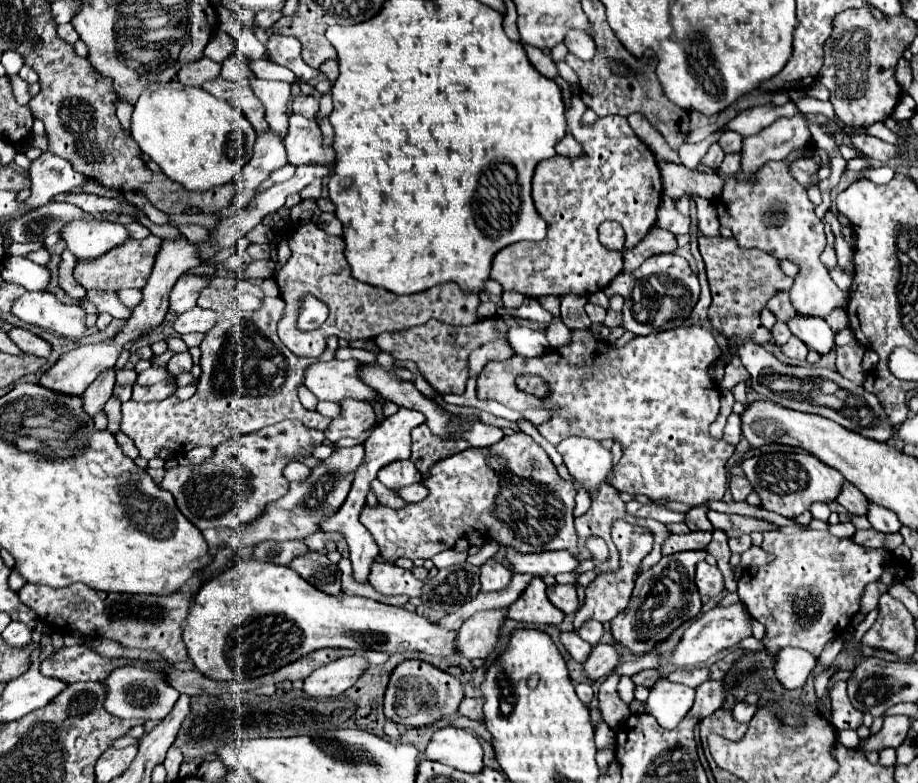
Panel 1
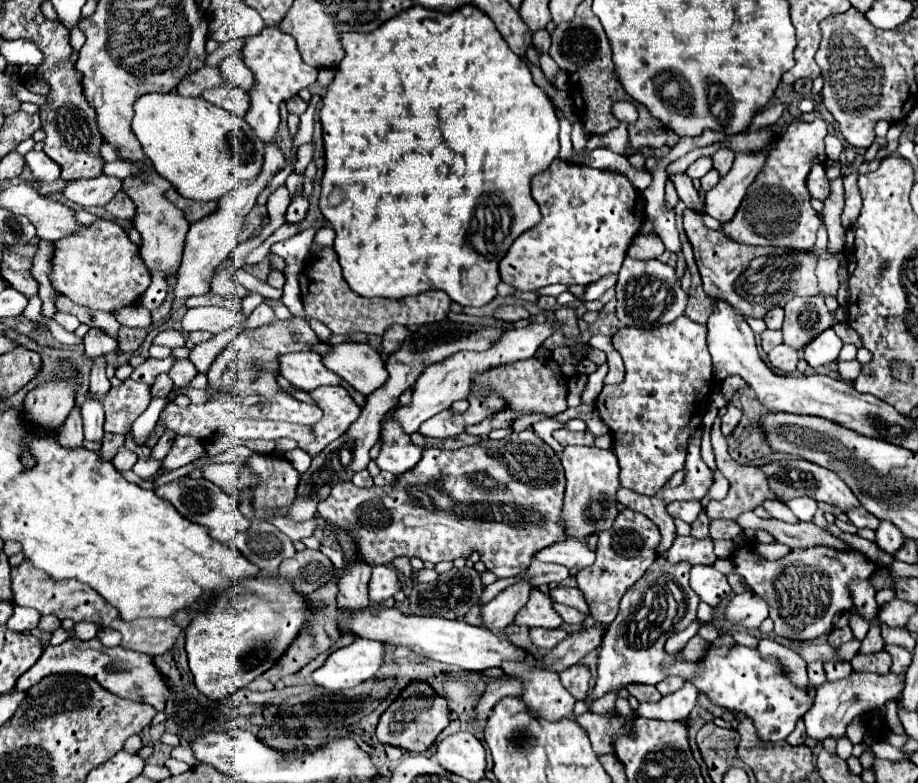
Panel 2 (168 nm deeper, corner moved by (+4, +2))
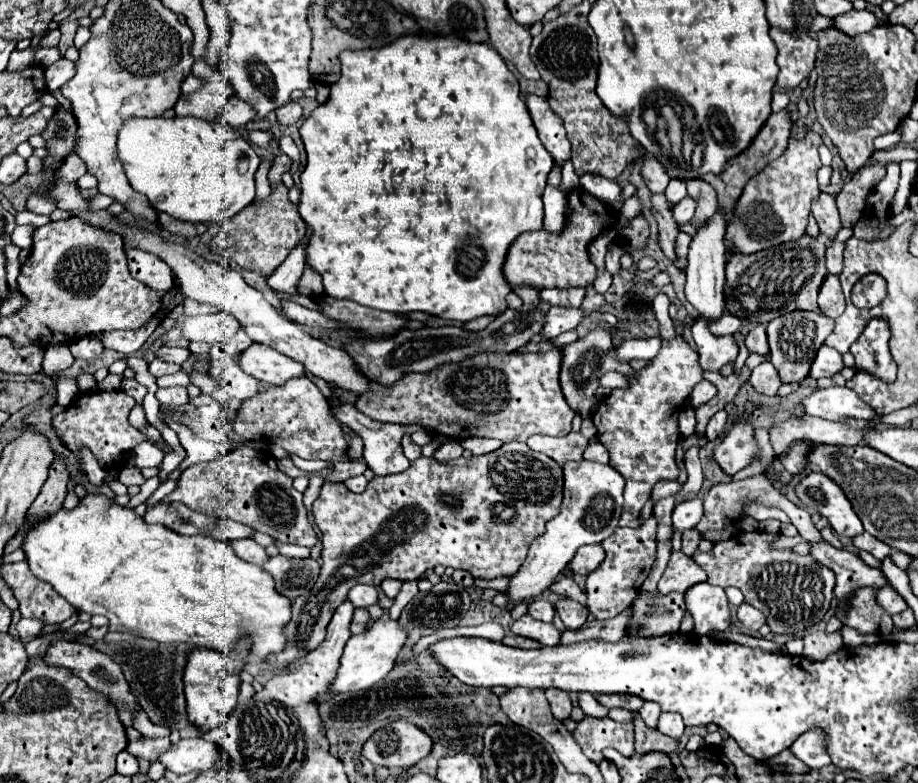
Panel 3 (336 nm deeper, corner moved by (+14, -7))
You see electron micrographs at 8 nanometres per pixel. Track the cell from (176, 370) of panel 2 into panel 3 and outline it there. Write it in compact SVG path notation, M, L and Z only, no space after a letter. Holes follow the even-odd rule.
M173 386L173 388L159 388L157 390L157 400L165 406L173 406L173 408L181 408L185 404L189 404L189 394L187 388L183 386Z

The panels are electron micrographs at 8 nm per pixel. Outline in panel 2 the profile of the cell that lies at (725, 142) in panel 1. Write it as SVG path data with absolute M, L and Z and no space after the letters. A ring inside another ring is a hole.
M721 147L721 149L713 155L713 167L719 169L721 175L725 175L725 173L731 169L731 165L733 165L733 157L735 157L733 151L727 151L727 147Z

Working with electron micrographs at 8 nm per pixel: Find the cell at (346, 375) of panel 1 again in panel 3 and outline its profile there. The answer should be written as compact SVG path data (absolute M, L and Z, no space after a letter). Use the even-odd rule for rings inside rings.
M251 344L247 350L243 350L237 358L237 364L241 366L245 374L261 380L263 384L271 384L271 386L283 384L289 378L305 374L301 364L261 344Z

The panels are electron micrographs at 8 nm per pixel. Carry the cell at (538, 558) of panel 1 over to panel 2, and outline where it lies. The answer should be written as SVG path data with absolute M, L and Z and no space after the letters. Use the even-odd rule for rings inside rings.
M567 539L563 543L555 543L551 547L545 547L543 551L535 553L533 559L543 561L543 563L557 563L567 569L579 571L579 569L591 567L591 563L595 563L595 553L589 551L585 541Z

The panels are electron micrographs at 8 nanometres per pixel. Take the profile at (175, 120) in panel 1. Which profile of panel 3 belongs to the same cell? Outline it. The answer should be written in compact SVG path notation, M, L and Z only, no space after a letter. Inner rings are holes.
M131 118L119 132L119 160L125 166L129 184L145 194L155 210L195 224L223 224L255 200L255 172L259 156L251 144L223 122L187 118Z

